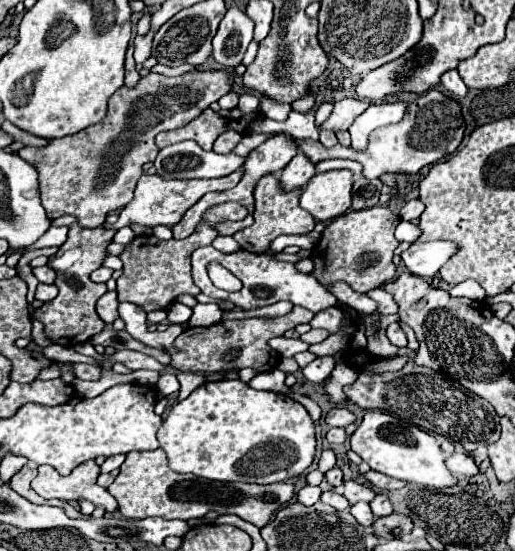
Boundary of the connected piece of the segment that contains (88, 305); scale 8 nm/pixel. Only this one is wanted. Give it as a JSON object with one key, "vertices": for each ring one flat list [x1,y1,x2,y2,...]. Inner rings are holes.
{"vertices":[[75,223,69,227,67,241,59,247,59,251,53,257,49,257,47,265,51,269,55,269,55,275,57,275,55,285,59,287,59,295,53,301,45,303,41,309,37,309,35,317,39,321,43,321,45,333,53,343,77,345,77,343,83,343,83,341,87,341,93,335,103,331,105,323,99,319,99,315,95,311,95,303,107,291,107,287,101,283,93,283,89,279,89,275,103,265,103,261,107,257,107,245,113,241,113,235,115,235,113,229,101,229,101,227,85,229,85,227],[73,249,79,251,77,261,73,261,71,265,63,265,63,255,67,251,73,251],[61,339,67,339,67,341,61,341]]}

